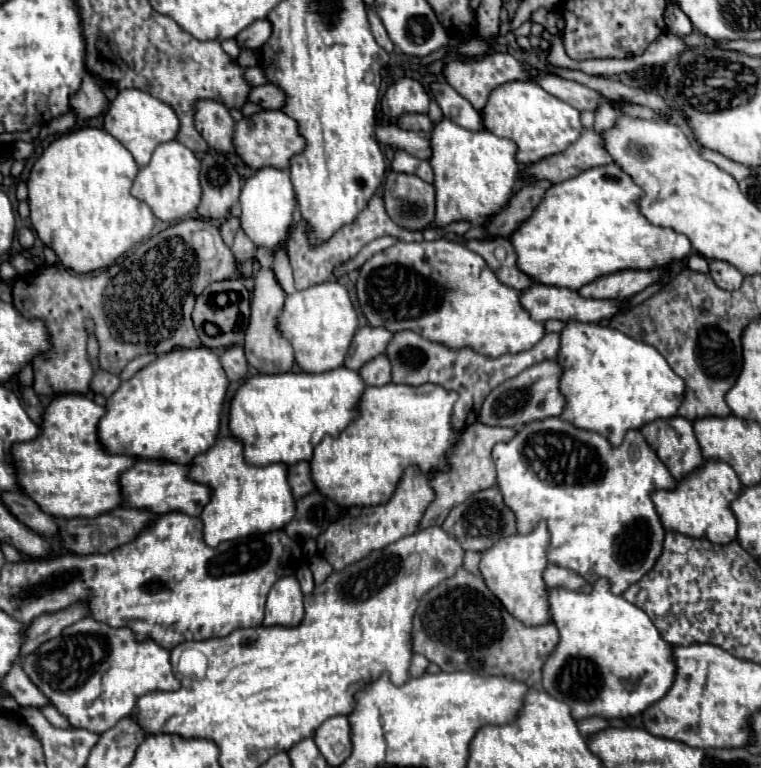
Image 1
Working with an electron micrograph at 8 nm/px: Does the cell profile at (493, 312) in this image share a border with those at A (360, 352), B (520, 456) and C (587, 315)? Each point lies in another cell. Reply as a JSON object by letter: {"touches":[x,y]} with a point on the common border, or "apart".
{"A":{"touches":[381,326]},"B":"apart","C":{"touches":[527,312]}}

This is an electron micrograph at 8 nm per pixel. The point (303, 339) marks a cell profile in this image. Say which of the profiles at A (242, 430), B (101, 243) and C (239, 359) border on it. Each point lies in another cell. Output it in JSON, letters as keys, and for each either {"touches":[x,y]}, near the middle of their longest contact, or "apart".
{"A":{"touches":[319,372]},"B":"apart","C":"apart"}

